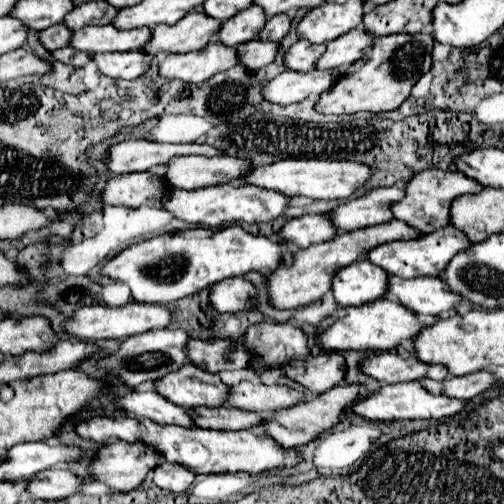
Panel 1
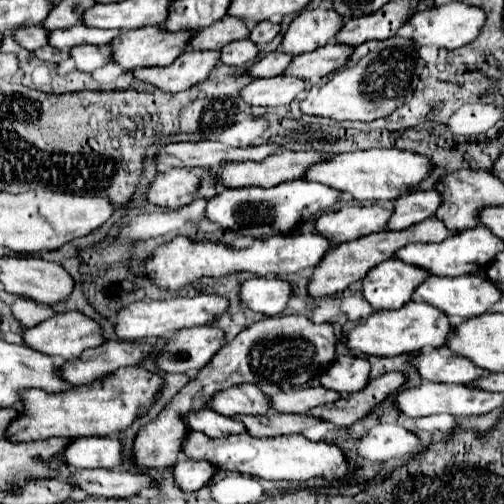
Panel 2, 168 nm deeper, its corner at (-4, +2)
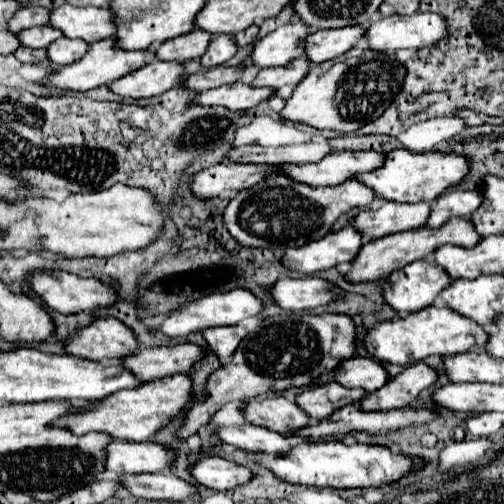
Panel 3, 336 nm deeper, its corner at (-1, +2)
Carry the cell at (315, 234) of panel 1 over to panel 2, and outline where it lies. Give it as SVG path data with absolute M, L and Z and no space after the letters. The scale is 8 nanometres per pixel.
M376 202L372 206L344 206L338 212L322 214L316 220L316 228L322 236L334 242L350 242L372 232L382 232L388 226L392 214L392 202Z

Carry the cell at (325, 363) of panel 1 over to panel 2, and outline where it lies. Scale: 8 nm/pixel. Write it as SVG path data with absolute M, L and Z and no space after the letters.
M340 356L320 378L324 388L350 394L366 388L370 382L370 362L360 356Z

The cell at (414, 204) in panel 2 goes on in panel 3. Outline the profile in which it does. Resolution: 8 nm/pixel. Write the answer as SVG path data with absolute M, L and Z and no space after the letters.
M459 190L445 192L439 198L435 198L425 226L437 228L451 216L467 218L481 204L481 200L483 200L481 192L459 192Z

